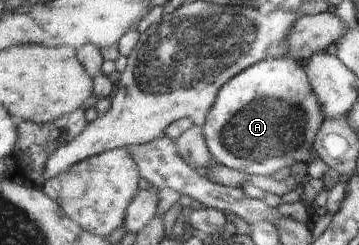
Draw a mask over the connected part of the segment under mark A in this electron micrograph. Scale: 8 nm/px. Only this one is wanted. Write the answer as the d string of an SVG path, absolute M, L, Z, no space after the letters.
M286 56L259 62L230 81L221 90L204 132L210 150L219 163L247 175L274 177L291 169L298 162L308 163L325 122L323 104L313 88L306 64Z

